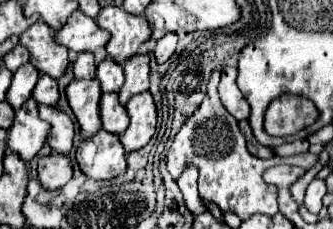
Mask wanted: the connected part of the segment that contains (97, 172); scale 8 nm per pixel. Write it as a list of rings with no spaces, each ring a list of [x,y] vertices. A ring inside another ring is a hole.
[[[99,131],[91,139],[83,139],[77,147],[79,167],[87,177],[93,179],[115,179],[127,171],[125,149],[119,135],[109,131]]]

